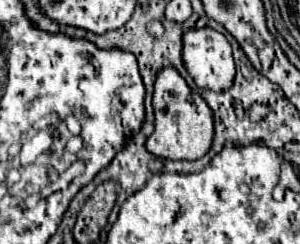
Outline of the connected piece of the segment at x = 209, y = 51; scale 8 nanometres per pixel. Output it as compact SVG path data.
M208 26L186 30L184 36L182 36L182 52L184 52L184 56L182 56L184 68L192 76L192 80L196 82L198 88L212 90L212 92L224 92L232 86L234 76L236 76L236 66L234 66L234 60L232 60L230 42L224 38L224 34L214 32Z

